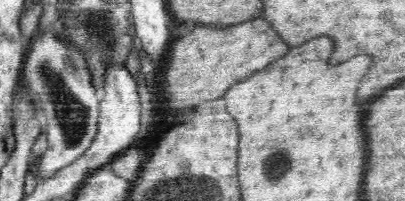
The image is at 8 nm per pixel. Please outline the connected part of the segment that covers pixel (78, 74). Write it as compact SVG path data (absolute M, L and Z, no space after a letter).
M55 30L33 40L23 65L25 88L40 96L48 148L35 164L34 173L38 181L45 181L90 148L97 133L100 94L91 84L83 57L70 44L56 38Z

